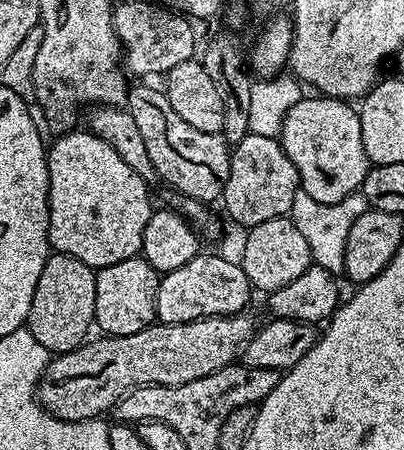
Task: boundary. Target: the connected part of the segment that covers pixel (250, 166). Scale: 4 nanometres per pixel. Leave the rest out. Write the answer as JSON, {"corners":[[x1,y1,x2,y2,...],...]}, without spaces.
{"corners":[[248,132,243,140,232,146,229,154,229,174,225,184,223,202,225,201,225,209,235,224,245,225,244,228,250,230,259,223,267,223,267,219,289,217,298,192,297,172,291,159,287,159,281,142,276,136,269,137]]}

